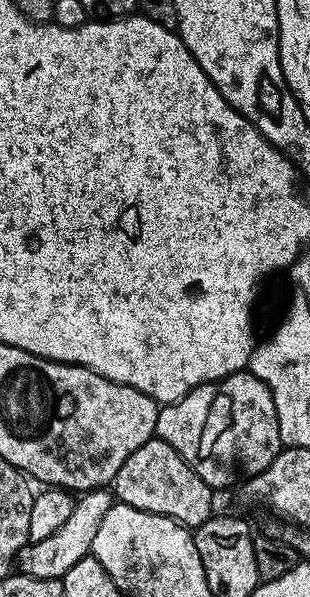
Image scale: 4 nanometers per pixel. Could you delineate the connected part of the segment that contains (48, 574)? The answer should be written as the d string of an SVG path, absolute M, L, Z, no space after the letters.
M107 488L89 489L83 494L84 498L76 501L74 511L70 511L70 519L54 531L54 535L46 535L46 539L33 541L20 550L18 569L21 574L42 580L61 580L74 563L89 556L94 543L94 535L98 535L98 526L102 524L102 518L106 511L114 504L114 497Z

